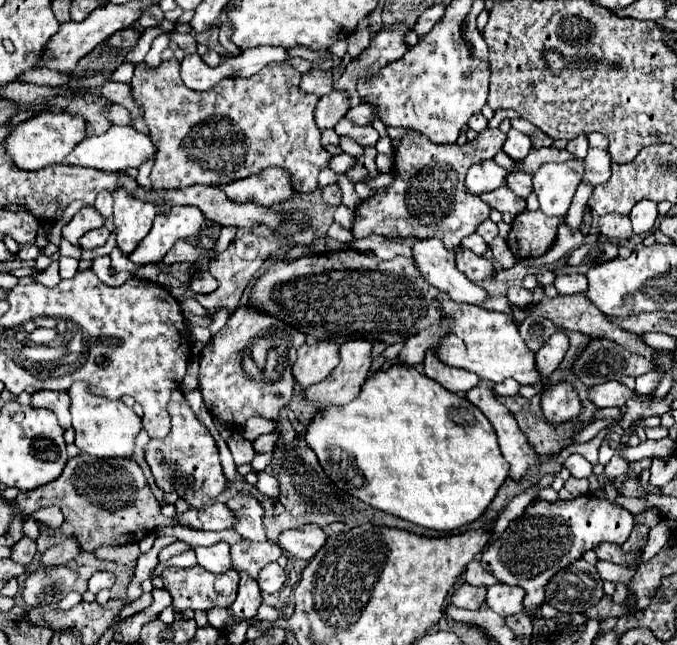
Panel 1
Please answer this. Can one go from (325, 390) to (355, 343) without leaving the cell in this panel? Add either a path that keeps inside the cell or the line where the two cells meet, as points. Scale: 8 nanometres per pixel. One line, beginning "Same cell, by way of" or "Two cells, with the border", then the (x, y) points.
Same cell, by way of (346, 370)

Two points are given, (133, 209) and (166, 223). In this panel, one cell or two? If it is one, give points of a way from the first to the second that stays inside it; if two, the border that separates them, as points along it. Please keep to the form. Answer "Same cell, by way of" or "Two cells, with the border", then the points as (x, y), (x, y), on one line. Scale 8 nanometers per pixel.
Two cells, with the border (129, 257), (131, 252), (134, 252), (135, 248), (137, 248), (139, 242), (142, 242), (151, 231), (155, 216), (158, 213)

